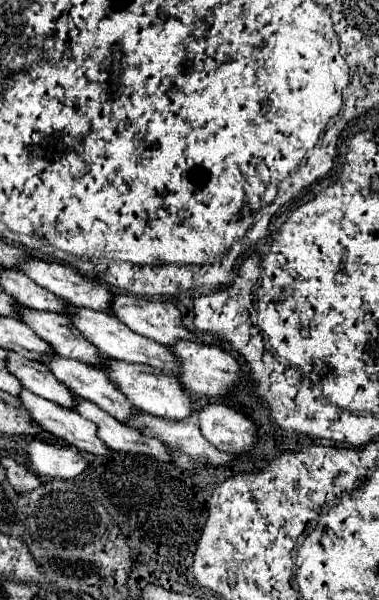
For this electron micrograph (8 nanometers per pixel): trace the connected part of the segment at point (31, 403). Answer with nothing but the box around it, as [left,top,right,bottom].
[18,389,110,455]

